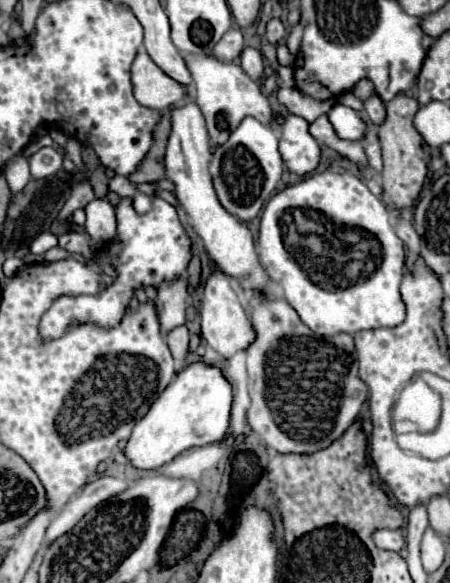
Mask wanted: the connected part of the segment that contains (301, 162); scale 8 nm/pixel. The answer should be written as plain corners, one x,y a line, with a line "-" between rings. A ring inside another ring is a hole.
289,115
279,139
279,153
291,173
309,175
321,161
319,143
307,131
309,123
303,117

